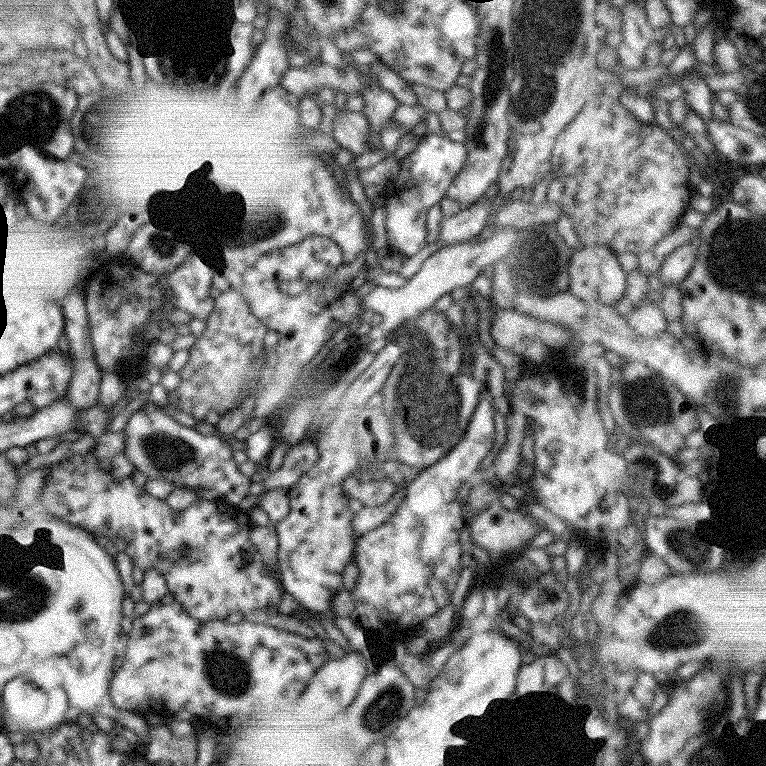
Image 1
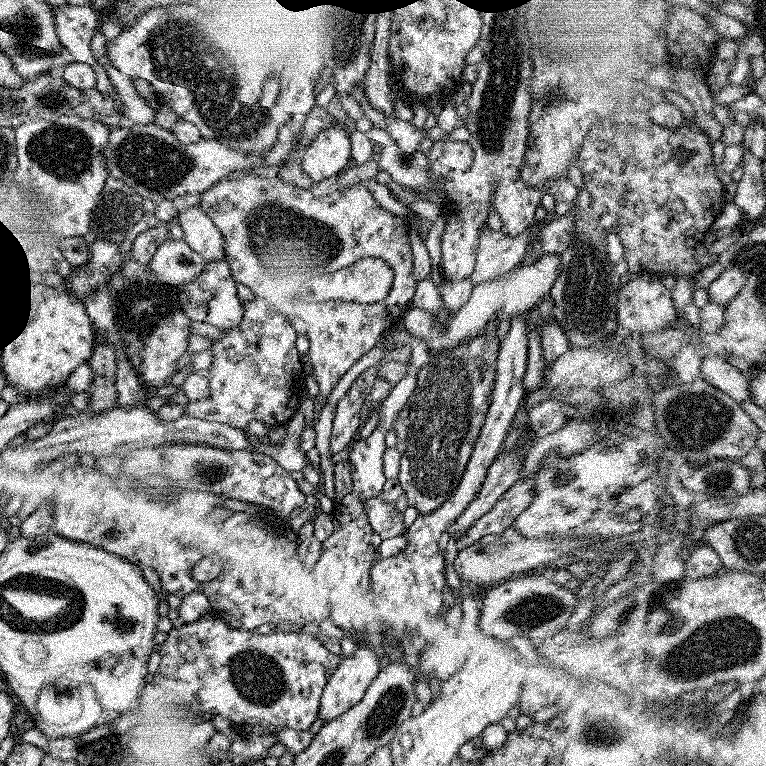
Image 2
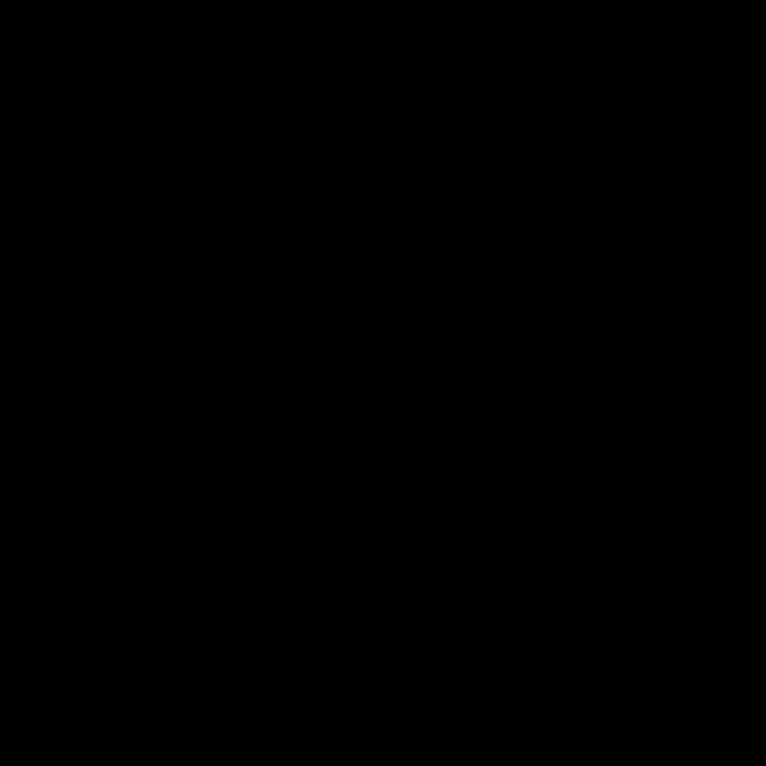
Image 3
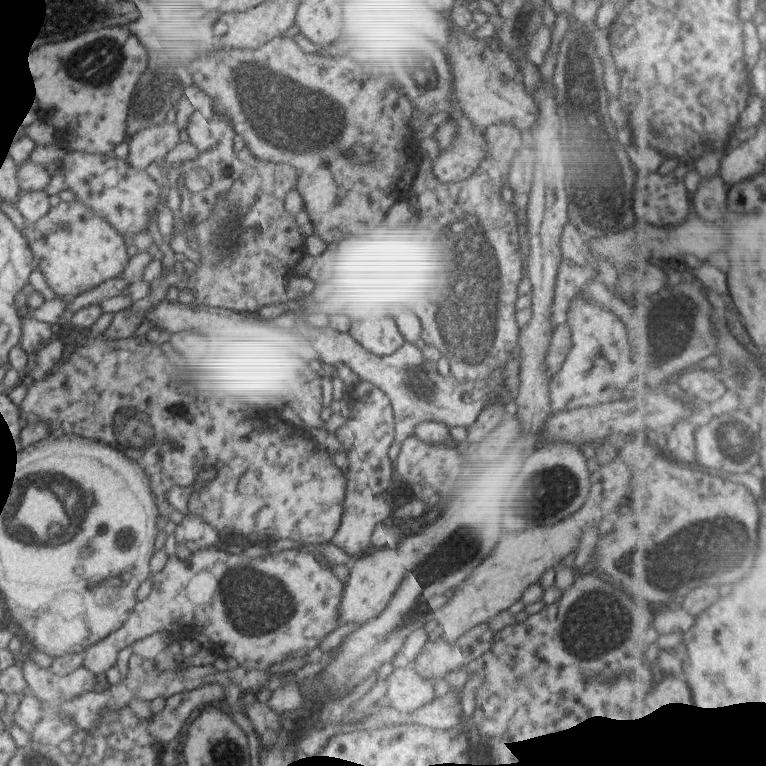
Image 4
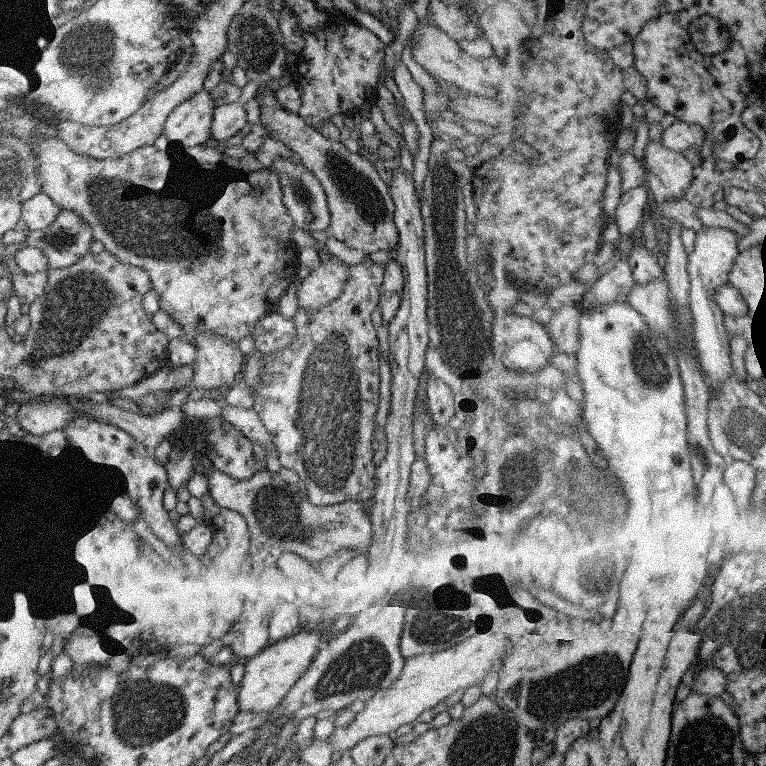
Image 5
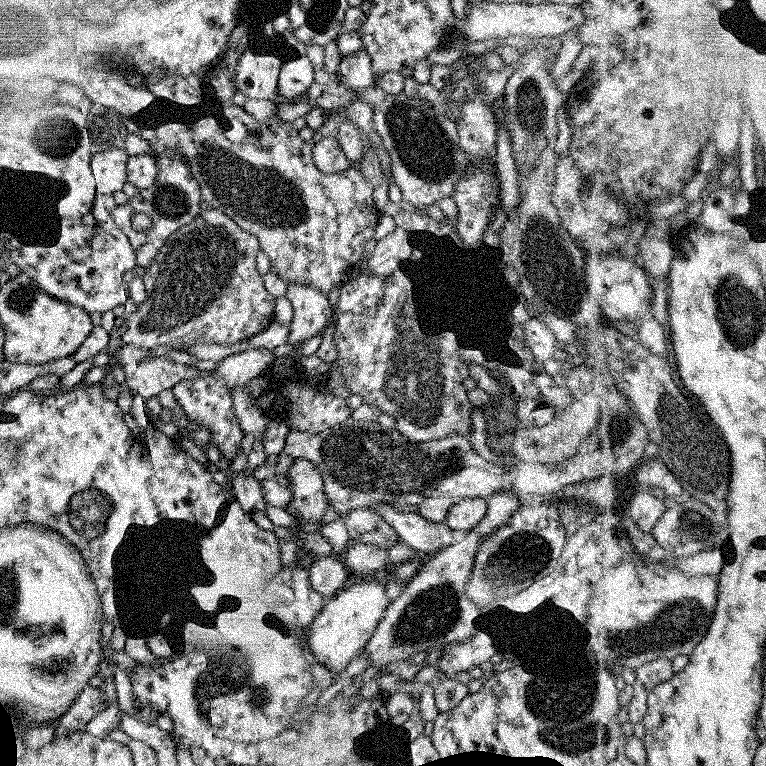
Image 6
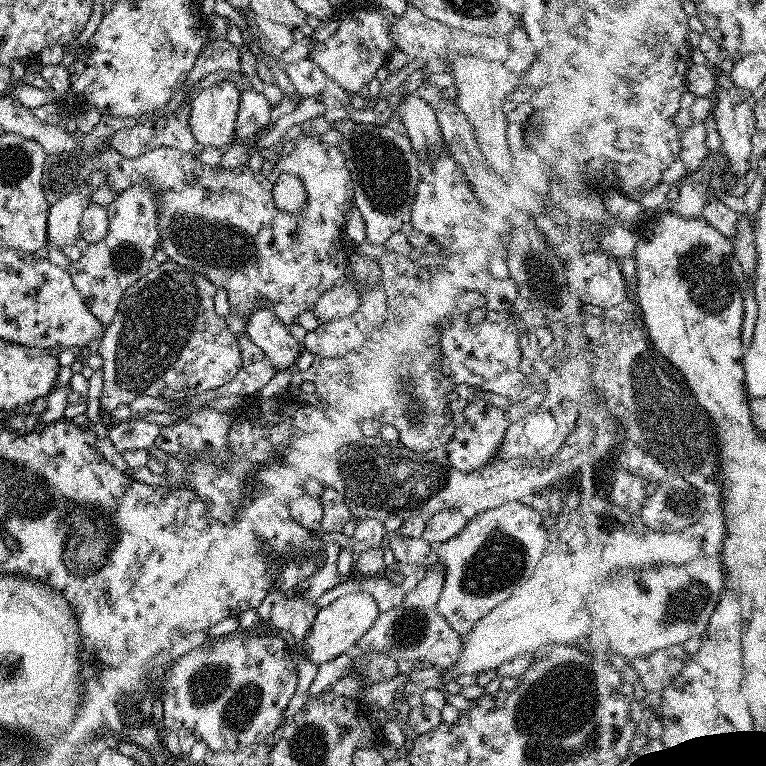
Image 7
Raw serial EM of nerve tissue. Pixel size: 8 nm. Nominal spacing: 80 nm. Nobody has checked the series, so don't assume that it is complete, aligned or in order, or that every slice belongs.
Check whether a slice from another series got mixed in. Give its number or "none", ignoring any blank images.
none

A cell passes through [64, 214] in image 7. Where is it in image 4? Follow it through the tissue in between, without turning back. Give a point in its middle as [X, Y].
[151, 145]

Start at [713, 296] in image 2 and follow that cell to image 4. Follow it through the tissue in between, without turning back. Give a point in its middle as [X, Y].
[751, 159]

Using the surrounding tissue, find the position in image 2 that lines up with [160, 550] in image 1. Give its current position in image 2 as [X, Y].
[203, 564]

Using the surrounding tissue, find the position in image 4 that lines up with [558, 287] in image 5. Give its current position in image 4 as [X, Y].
[701, 146]

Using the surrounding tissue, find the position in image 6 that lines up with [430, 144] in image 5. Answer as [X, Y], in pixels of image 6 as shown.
[517, 75]

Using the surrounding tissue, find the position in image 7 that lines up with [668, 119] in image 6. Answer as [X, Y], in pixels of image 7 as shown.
[638, 141]

